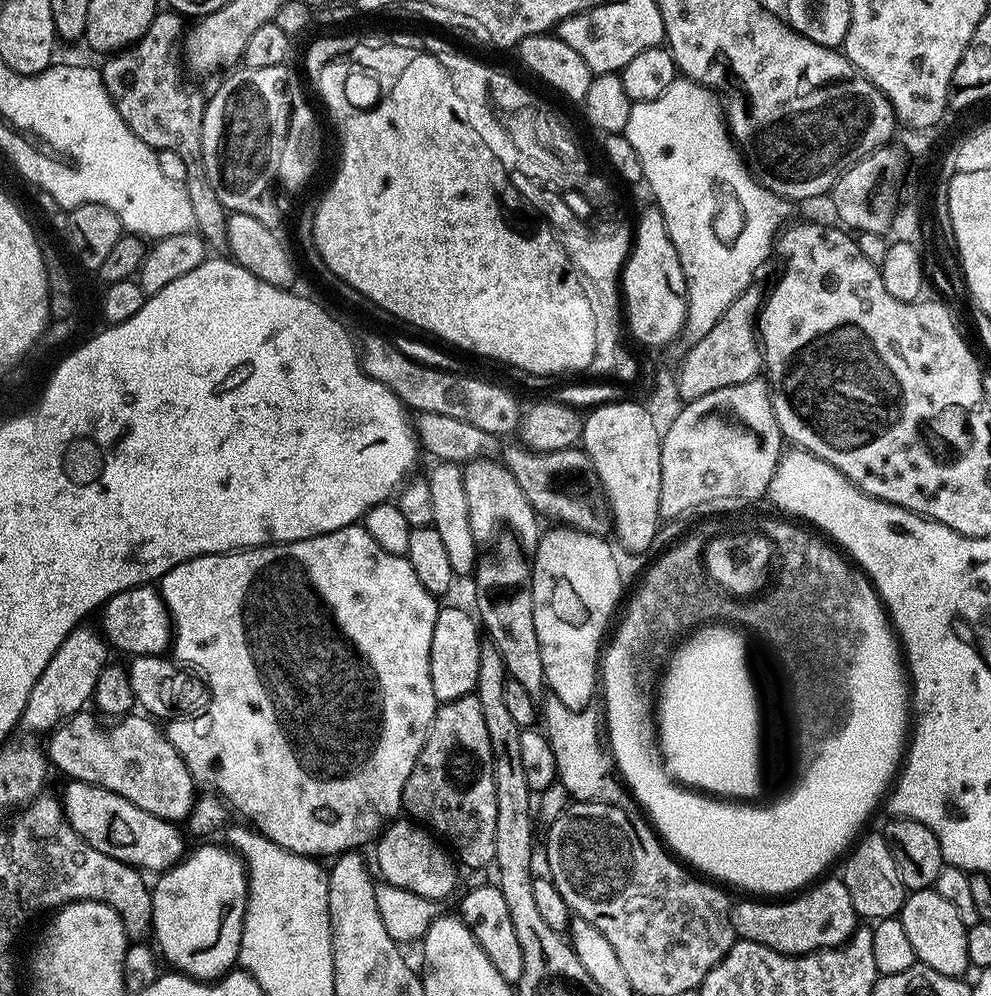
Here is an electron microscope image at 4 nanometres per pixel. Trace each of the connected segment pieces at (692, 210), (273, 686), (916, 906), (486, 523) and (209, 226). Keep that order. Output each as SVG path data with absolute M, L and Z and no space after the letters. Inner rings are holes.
M677 78L662 94L653 100L635 101L630 110L626 130L630 146L642 162L644 180L652 187L655 207L664 215L666 230L678 258L688 287L688 320L684 332L689 341L700 340L718 318L753 283L756 271L764 264L768 251L773 251L778 233L789 223L789 201L766 190L750 174L750 169L740 149L736 147L728 130L722 101L711 88L696 84L687 78ZM740 180L740 185L735 184Z
M359 523L346 526L342 530L334 530L330 534L318 534L314 538L306 538L305 540L295 540L289 544L263 544L261 548L245 548L235 552L225 552L214 556L196 556L193 560L182 562L178 566L171 568L165 576L161 576L158 581L158 591L160 597L164 599L164 605L167 606L168 612L172 616L172 627L174 635L170 645L170 652L173 657L181 665L191 666L202 677L205 684L208 685L208 706L207 708L214 712L214 728L210 730L208 736L182 736L182 726L179 722L172 722L167 725L166 737L169 743L174 746L174 750L178 752L182 758L182 762L186 764L192 775L192 779L197 785L206 787L215 795L219 796L224 801L225 805L233 813L241 812L242 815L248 816L247 823L251 825L255 831L260 832L266 838L270 838L274 842L278 842L278 846L282 846L286 850L290 850L299 856L309 858L321 858L320 856L328 856L327 858L335 858L341 852L351 852L359 849L360 844L364 844L367 840L375 841L380 833L397 819L398 813L402 808L402 797L406 790L406 778L410 778L410 770L414 770L414 762L418 762L418 754L422 750L422 746L428 737L428 727L432 725L432 719L438 707L438 701L434 694L434 686L430 682L430 642L434 638L434 622L438 618L441 610L441 605L438 603L437 597L430 594L430 590L426 590L426 586L422 586L422 582L418 582L418 574L414 574L414 566L410 566L407 556L395 556L386 550L382 550L382 546L378 546L378 542L374 542L374 538L370 538L370 534ZM356 652L362 659L368 663L368 668L372 671L372 676L356 676ZM224 728L236 728L236 738L224 738Z
M935 887L909 891L905 895L898 919L902 922L906 935L910 937L919 963L930 970L938 970L938 974L957 978L963 977L964 971L969 971L970 965L966 954L968 927L962 922L962 918L958 918L954 906L950 906L950 902L946 902L946 898L942 898L942 894L938 894Z
M496 458L472 460L463 465L463 470L466 507L470 509L470 534L474 534L477 545L495 541L501 531L499 528L505 524L507 531L520 541L521 549L535 549L542 535L541 517L532 509L526 494L522 494L522 486L514 482L512 472L503 462Z
M171 10L157 11L154 22L150 22L150 30L142 34L142 38L137 44L131 44L129 48L124 48L120 52L111 53L104 64L104 68L99 69L101 78L104 80L106 90L118 110L122 114L122 122L130 126L134 134L145 138L160 136L159 147L165 148L168 152L173 152L180 159L180 164L184 167L183 188L188 191L190 198L190 207L194 213L195 231L199 232L204 239L205 245L221 250L228 246L228 217L230 215L227 208L218 202L218 194L214 194L214 186L206 176L204 163L202 162L202 118L204 117L204 106L206 103L205 93L200 93L192 84L184 81L186 77L186 68L182 63L182 48L178 41L185 35L186 20L185 17Z

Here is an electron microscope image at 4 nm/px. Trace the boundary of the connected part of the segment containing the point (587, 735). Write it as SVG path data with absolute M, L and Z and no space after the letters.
M551 694L545 695L542 707L542 728L550 750L553 751L558 783L566 786L569 797L585 804L613 804L615 808L627 809L630 792L618 775L616 759L612 756L611 747L606 743L608 725L605 713L599 707L596 709L596 706L575 712L570 710L570 706L558 702L558 698Z

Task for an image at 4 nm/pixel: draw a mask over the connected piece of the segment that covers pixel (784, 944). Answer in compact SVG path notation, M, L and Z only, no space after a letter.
M824 878L813 883L807 890L801 891L791 898L777 899L780 900L777 904L767 904L764 901L767 899L764 898L748 898L752 900L740 900L737 904L735 901L730 908L732 929L741 940L758 942L770 950L778 950L787 956L805 956L807 952L821 952L824 948L836 948L840 944L844 944L856 931L858 917L854 910L854 902L850 902L850 890L846 890L843 879L828 879Z

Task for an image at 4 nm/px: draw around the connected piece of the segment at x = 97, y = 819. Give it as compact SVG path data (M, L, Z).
M68 780L65 785L62 795L64 817L86 843L94 846L94 850L102 850L102 854L110 858L151 874L159 874L180 863L186 852L185 833L180 833L173 821L146 814L142 806L134 806L134 802L122 798L122 794L114 794L97 784Z

